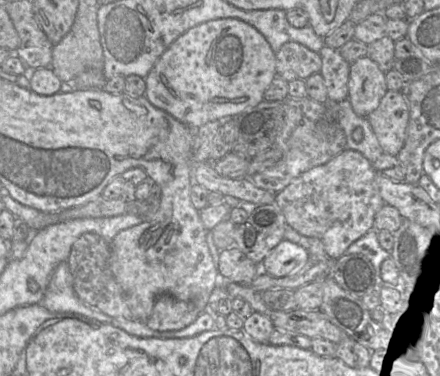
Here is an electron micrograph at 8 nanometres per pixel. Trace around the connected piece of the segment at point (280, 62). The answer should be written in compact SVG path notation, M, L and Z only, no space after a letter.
M287 42L275 53L276 76L290 82L305 80L319 73L322 67L320 54L297 42Z

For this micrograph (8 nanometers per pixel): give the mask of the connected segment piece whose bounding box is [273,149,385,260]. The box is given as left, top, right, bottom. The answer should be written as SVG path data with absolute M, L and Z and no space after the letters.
M345 149L327 163L299 175L274 195L273 203L281 210L287 226L305 237L320 239L327 256L335 260L345 254L353 242L373 229L375 215L385 204L374 182L376 174L372 163L365 156Z

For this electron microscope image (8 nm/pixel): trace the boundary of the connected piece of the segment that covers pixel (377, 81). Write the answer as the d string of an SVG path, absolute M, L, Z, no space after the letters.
M361 57L350 64L347 100L357 115L367 117L387 91L385 73L369 57Z

